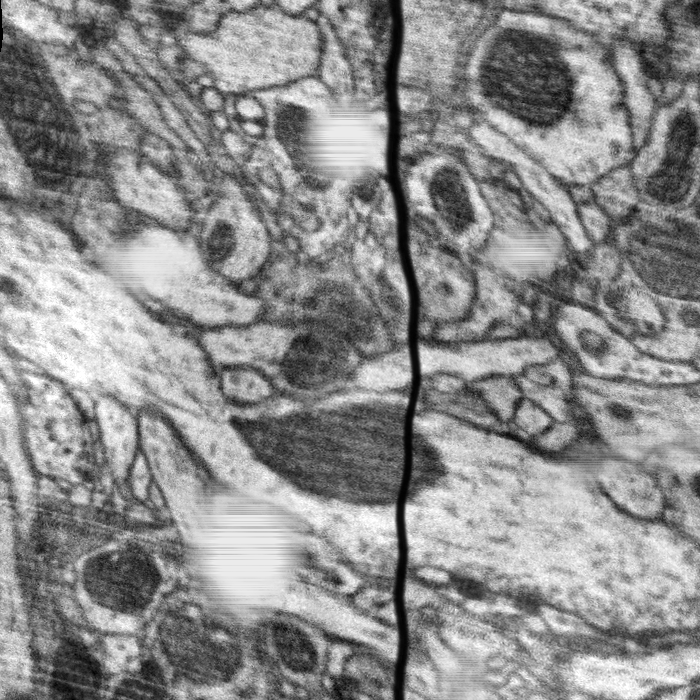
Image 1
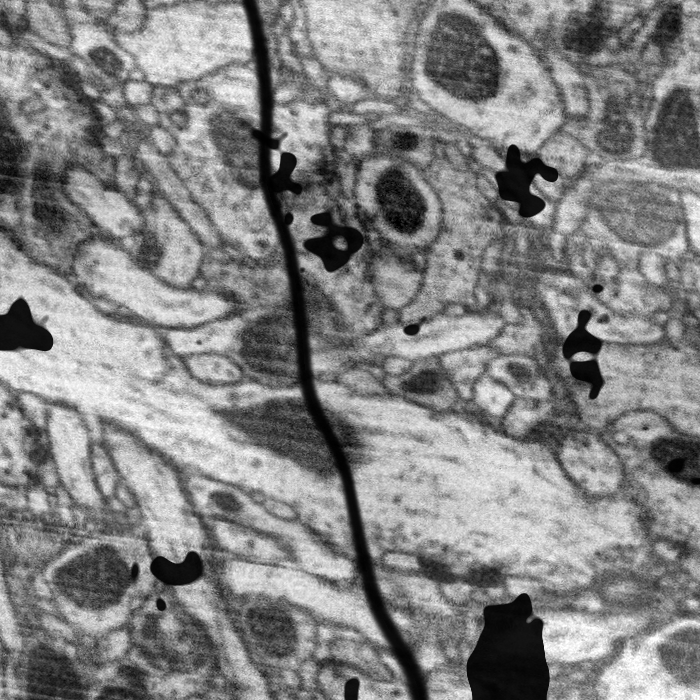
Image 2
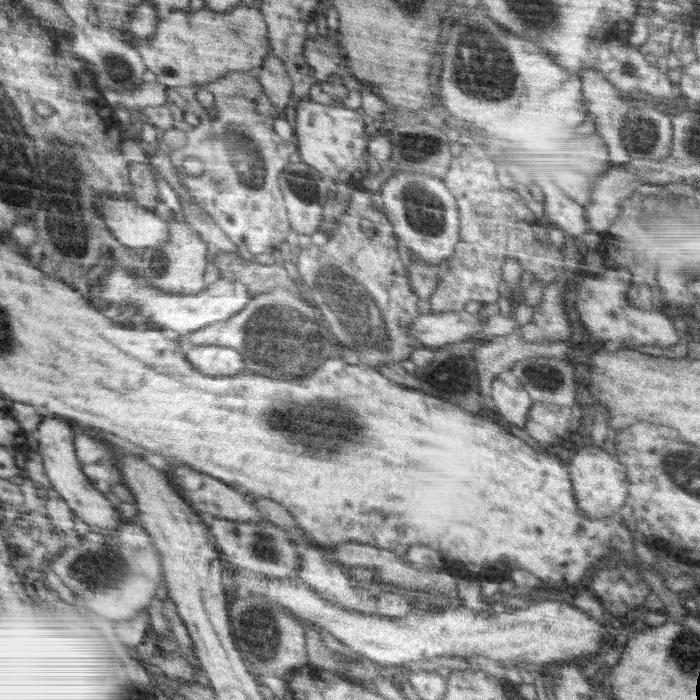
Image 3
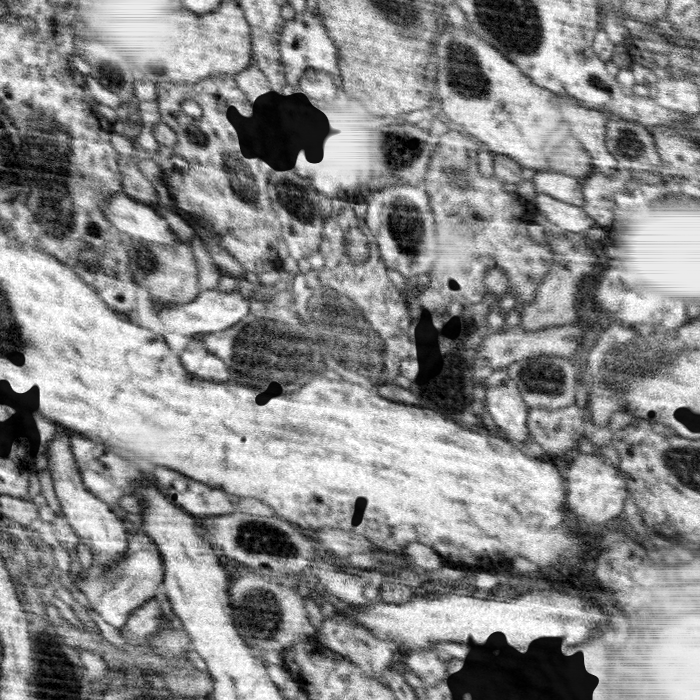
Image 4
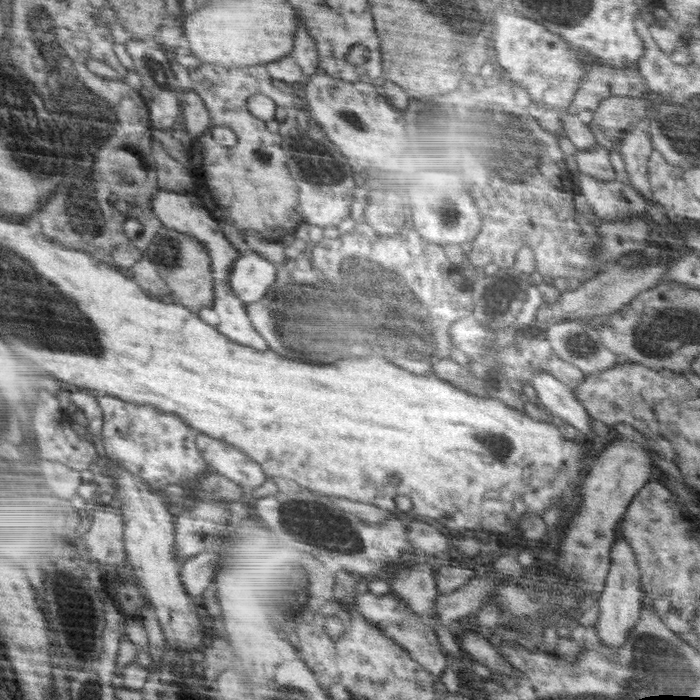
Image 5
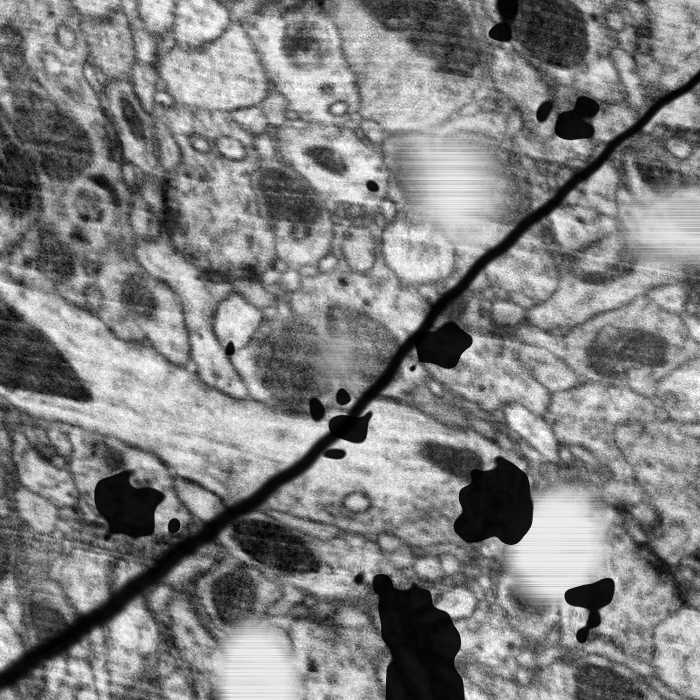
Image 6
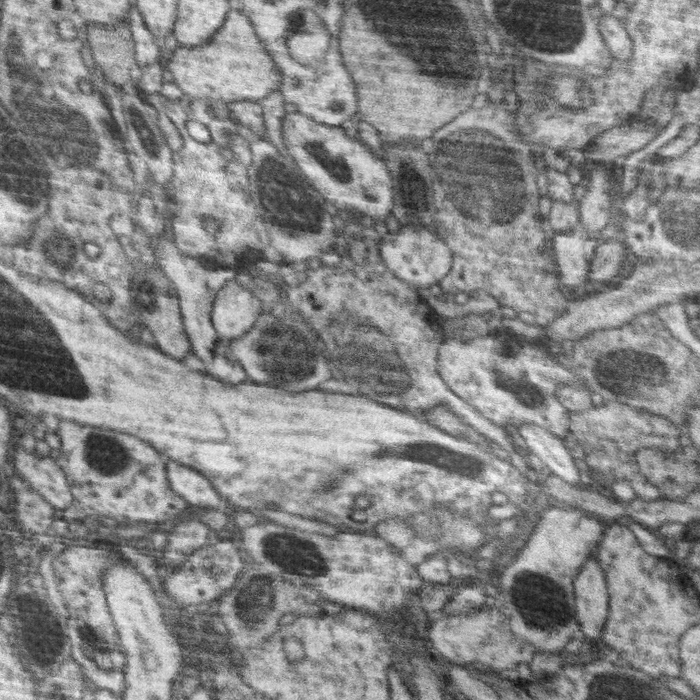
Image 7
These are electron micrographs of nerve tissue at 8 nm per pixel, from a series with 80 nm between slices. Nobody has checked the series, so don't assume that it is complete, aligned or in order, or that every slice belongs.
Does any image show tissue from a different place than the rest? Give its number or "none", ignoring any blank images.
none

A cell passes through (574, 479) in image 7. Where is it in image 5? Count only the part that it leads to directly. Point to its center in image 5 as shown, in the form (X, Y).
(556, 396)

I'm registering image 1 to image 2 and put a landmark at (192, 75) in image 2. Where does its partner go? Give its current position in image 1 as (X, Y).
(268, 87)

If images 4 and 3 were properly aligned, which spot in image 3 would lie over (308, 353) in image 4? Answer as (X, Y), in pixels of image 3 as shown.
(322, 336)

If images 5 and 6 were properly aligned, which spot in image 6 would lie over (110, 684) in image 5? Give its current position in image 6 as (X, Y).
(55, 680)

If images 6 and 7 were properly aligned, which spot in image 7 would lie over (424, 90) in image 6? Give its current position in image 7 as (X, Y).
(418, 93)

